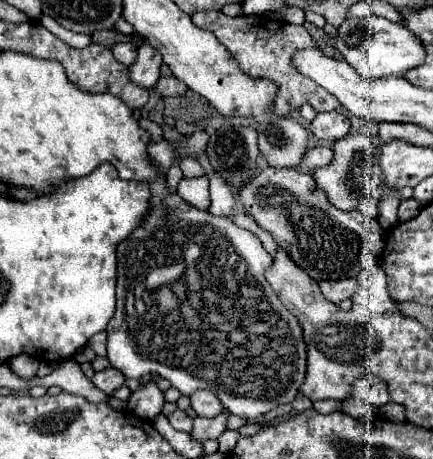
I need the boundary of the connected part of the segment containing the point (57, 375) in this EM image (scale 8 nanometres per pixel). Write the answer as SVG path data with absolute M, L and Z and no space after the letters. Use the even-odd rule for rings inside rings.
M66 361L66 363L60 363L48 377L34 377L32 381L32 387L34 385L44 385L44 387L50 387L50 385L60 385L62 391L68 391L72 395L82 395L86 399L90 399L92 403L106 403L110 399L108 393L102 393L100 389L96 389L90 379L86 379L86 375L82 373L80 365L76 361Z

